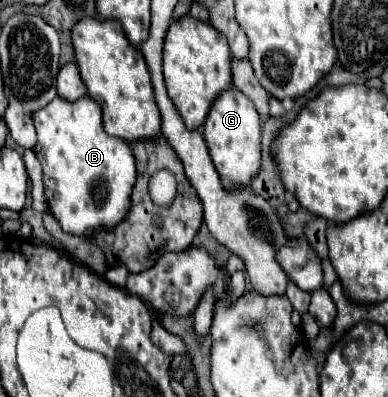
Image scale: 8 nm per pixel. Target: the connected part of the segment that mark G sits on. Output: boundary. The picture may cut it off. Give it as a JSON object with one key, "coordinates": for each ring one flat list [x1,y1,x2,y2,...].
{"coordinates":[[235,86,221,92,209,108,203,124,203,136,223,184,229,184,229,188,235,184,247,186,259,170,261,156,261,118,251,100,247,100,247,96,243,96,243,92,239,92]]}

